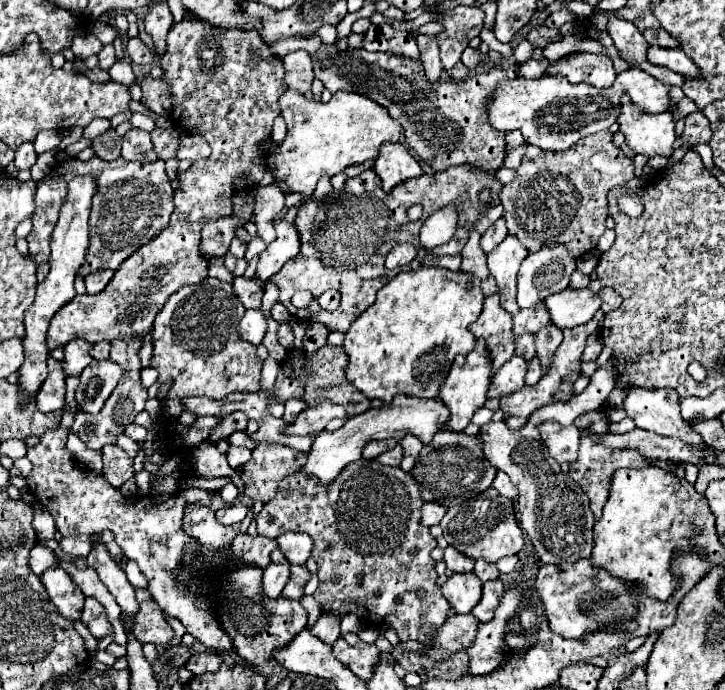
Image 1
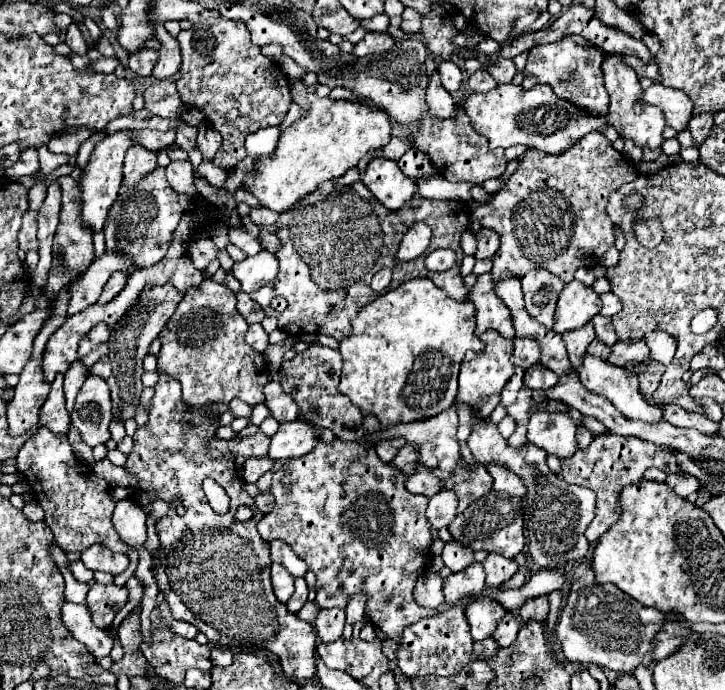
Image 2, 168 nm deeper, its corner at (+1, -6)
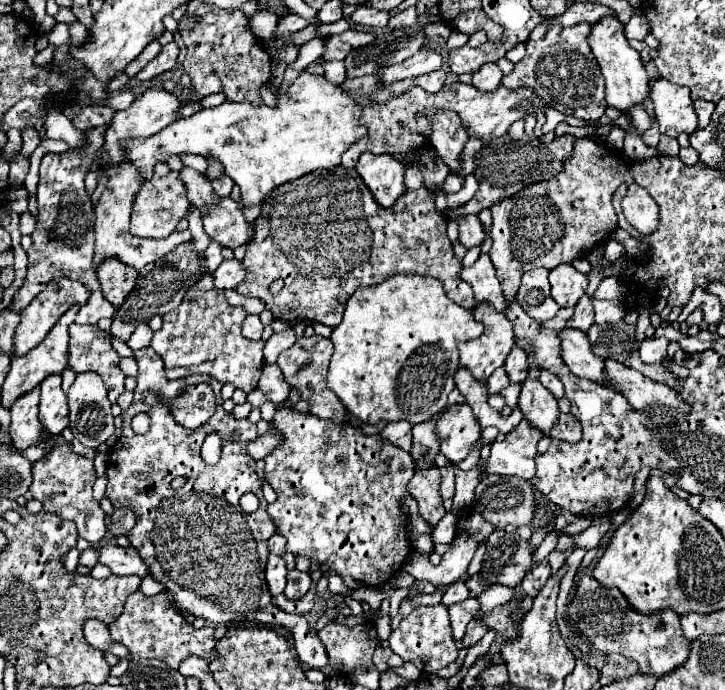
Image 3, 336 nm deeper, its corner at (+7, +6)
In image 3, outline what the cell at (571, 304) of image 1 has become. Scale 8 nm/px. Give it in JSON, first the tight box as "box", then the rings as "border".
{"box":[549,264,587,306],"border":[[[561,264],[549,272],[551,296],[559,306],[575,306],[587,290],[587,276],[571,264]]]}

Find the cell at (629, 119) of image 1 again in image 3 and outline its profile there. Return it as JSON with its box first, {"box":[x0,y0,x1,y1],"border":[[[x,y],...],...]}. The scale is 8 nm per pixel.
{"box":[587,16,649,112],"border":[[[605,16],[597,24],[591,26],[591,34],[589,34],[587,42],[589,42],[593,54],[599,62],[603,78],[605,78],[605,86],[607,86],[605,100],[607,100],[607,104],[621,110],[621,112],[627,112],[637,102],[643,102],[645,96],[649,94],[649,76],[643,68],[639,52],[629,46],[629,42],[623,34],[623,28],[625,26],[619,22],[617,16]]]}

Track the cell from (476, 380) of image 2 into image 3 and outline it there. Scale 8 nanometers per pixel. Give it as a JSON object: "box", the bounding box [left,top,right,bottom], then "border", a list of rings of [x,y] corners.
{"box":[459,304,515,382],"border":[[[477,304],[473,314],[477,322],[485,324],[485,332],[477,340],[461,344],[459,366],[469,368],[477,380],[487,382],[487,378],[505,364],[515,346],[513,324],[503,312],[497,312],[493,304]]]}

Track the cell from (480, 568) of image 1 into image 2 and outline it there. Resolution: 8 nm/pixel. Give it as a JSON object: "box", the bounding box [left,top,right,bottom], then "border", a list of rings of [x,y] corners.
{"box":[483,554,517,588],"border":[[[489,554],[489,556],[483,560],[483,568],[485,568],[485,574],[487,574],[487,586],[489,586],[489,588],[501,586],[503,582],[511,580],[511,576],[517,572],[515,560],[503,558],[503,556],[499,556],[499,554]]]}

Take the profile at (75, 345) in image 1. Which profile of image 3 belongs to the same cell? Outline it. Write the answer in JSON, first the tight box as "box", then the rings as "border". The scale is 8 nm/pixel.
{"box":[11,124,115,324],"border":[[[109,124],[105,126],[97,126],[97,128],[89,128],[83,132],[85,142],[79,148],[69,148],[61,154],[45,154],[41,160],[41,180],[37,186],[37,206],[39,206],[39,218],[37,218],[37,228],[31,234],[33,238],[33,246],[27,252],[29,258],[29,268],[27,268],[27,280],[23,284],[23,288],[15,294],[15,298],[11,300],[11,310],[13,312],[21,312],[21,308],[25,308],[39,292],[43,292],[43,286],[47,286],[51,282],[51,274],[65,274],[71,280],[79,280],[81,284],[85,284],[91,290],[91,298],[89,304],[83,306],[79,310],[79,318],[77,324],[97,324],[101,318],[113,318],[115,306],[111,306],[103,294],[101,294],[101,286],[97,282],[95,276],[95,268],[93,268],[93,246],[95,246],[95,232],[93,232],[93,220],[95,220],[95,212],[93,212],[93,204],[85,192],[83,186],[83,178],[87,174],[87,170],[91,168],[95,154],[101,150],[101,146],[105,144],[105,128],[109,128]]]}

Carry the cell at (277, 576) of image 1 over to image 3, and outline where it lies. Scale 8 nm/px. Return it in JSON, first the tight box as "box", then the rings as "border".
{"box":[265,554,287,596],"border":[[[269,554],[267,566],[265,566],[265,580],[269,586],[271,596],[277,596],[283,592],[285,582],[287,582],[287,568],[285,568],[285,560],[281,560],[279,556]]]}

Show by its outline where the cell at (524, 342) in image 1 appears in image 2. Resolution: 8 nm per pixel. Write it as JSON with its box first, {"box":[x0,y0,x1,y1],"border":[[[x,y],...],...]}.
{"box":[525,364,557,390],"border":[[[535,364],[535,368],[527,368],[527,374],[525,374],[525,386],[533,388],[533,390],[539,390],[539,388],[551,388],[557,384],[557,376],[555,372],[543,368],[543,364]]]}

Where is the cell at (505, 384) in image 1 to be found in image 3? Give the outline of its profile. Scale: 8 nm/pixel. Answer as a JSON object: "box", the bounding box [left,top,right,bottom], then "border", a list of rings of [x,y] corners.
{"box":[487,368,509,394],"border":[[[497,368],[497,370],[489,376],[487,386],[489,386],[489,392],[491,392],[491,394],[497,394],[501,388],[507,388],[507,386],[509,386],[509,376],[507,376],[505,368]]]}

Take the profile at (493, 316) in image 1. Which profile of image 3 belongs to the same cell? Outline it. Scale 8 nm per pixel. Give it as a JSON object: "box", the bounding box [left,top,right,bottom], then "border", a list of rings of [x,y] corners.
{"box":[461,254,505,312],"border":[[[481,254],[479,260],[461,270],[461,280],[469,282],[475,292],[475,302],[491,302],[499,312],[505,310],[505,298],[501,292],[501,284],[495,276],[493,262],[489,260],[489,254]]]}

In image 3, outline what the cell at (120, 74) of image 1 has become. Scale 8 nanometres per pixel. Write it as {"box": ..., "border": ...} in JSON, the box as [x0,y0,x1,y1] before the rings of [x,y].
{"box":[69,22,89,46],"border":[[[80,22],[69,25],[70,45],[80,46],[85,42],[89,33],[87,28]]]}

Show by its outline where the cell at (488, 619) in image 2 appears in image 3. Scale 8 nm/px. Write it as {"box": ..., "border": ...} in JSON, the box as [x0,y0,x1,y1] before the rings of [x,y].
{"box":[449,598,479,642],"border":[[[467,598],[459,604],[453,604],[449,608],[449,616],[451,616],[451,626],[453,626],[453,638],[459,642],[465,634],[467,624],[475,618],[475,614],[479,614],[479,602],[477,598]]]}

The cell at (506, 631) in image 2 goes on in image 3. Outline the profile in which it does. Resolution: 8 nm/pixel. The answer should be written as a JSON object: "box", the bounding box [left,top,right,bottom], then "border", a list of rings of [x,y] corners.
{"box":[462,618,487,649],"border":[[[481,618],[469,622],[469,626],[467,626],[467,630],[465,630],[465,636],[463,636],[462,639],[462,644],[467,649],[471,648],[471,646],[475,646],[475,644],[485,636],[487,628],[485,628],[481,622],[483,622]]]}

